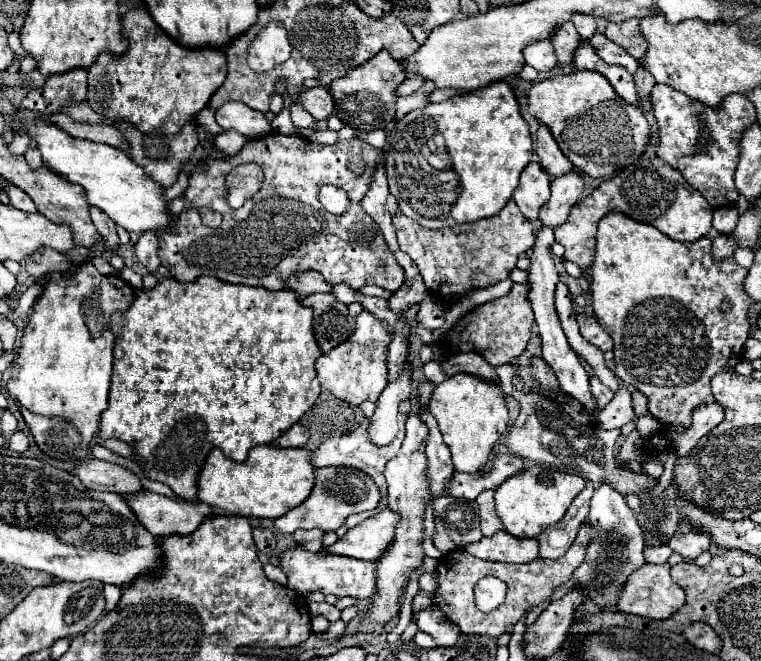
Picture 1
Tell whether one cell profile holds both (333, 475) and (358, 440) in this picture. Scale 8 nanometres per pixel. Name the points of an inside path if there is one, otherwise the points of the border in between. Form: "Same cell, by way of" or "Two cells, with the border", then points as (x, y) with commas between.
Two cells, with the border (317, 469), (328, 466), (349, 466), (352, 468), (357, 468), (360, 469), (362, 472), (367, 472), (374, 479), (374, 482), (376, 484)

